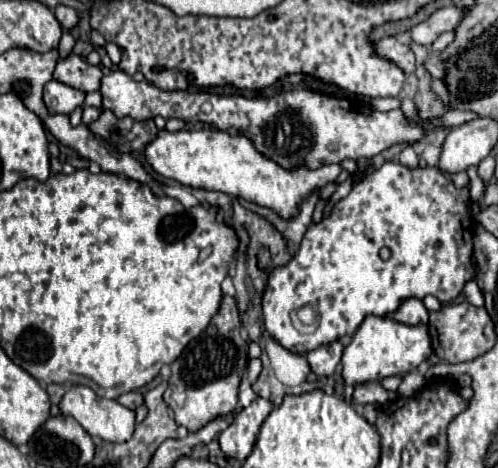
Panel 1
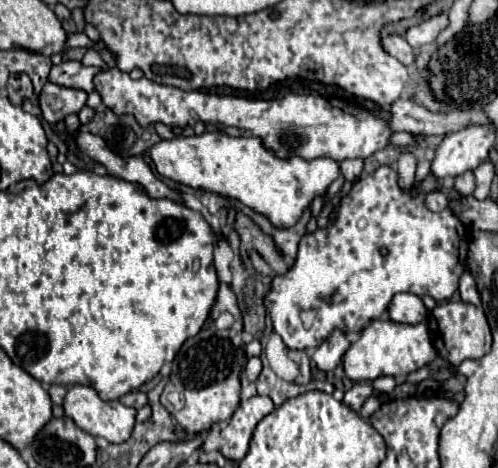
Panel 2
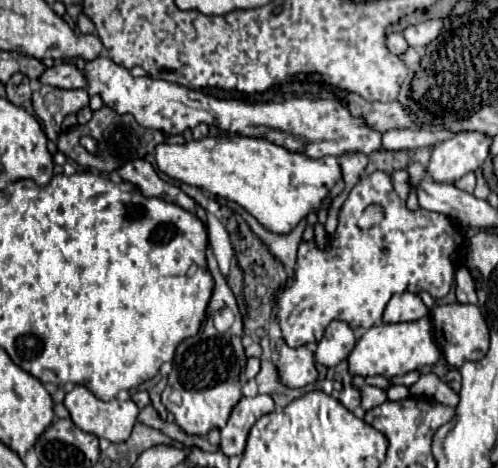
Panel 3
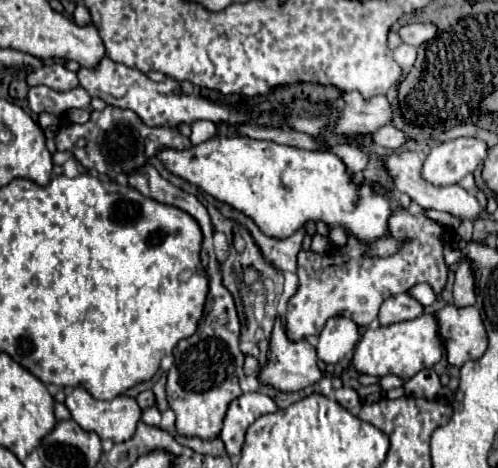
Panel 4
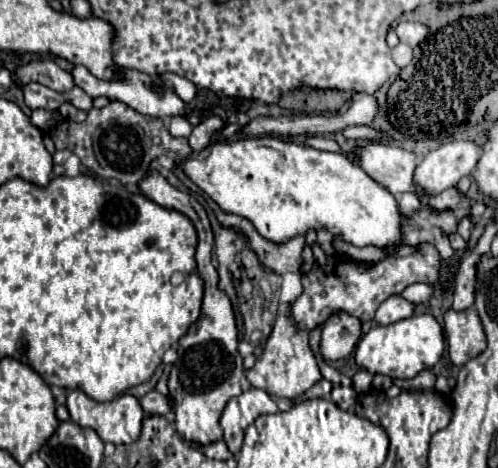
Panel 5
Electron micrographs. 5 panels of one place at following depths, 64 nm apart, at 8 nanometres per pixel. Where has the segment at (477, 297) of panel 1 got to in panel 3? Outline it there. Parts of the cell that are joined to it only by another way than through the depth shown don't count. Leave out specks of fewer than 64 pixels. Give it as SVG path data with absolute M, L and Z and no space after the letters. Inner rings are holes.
M460 266L456 270L456 298L460 304L476 304L478 300L474 290L474 280L466 266Z

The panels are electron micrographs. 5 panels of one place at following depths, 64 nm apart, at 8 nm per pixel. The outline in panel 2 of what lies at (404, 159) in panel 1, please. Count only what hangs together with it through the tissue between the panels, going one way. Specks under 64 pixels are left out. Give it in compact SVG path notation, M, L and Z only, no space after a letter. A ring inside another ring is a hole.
M402 154L398 162L394 164L394 170L398 174L398 184L402 192L408 192L408 188L414 184L414 172L416 172L416 158L414 154Z

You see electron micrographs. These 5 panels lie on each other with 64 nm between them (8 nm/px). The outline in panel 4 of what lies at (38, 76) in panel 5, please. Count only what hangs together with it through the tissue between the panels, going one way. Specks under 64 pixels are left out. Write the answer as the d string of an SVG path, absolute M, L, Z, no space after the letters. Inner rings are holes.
M44 64L36 70L30 70L26 74L26 82L28 82L28 86L44 84L52 90L66 92L66 90L72 90L78 86L78 76L76 76L76 72L66 70L62 64Z

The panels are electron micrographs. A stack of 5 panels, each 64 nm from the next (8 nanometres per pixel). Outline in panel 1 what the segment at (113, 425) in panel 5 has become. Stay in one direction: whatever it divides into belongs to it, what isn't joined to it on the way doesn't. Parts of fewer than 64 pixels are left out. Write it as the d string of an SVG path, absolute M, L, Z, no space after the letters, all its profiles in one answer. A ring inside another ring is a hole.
M70 386L60 402L60 410L64 416L72 416L90 436L100 436L108 442L126 442L134 432L134 412L122 406L118 400L106 400L96 396L96 392L88 386Z

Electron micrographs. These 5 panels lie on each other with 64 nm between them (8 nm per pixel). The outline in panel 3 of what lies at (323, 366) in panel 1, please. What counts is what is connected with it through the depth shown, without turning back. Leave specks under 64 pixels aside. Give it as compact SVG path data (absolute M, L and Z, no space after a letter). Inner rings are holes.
M334 320L328 324L322 340L318 342L316 362L324 366L336 366L344 358L348 358L354 344L356 344L356 336L350 324L342 320Z

